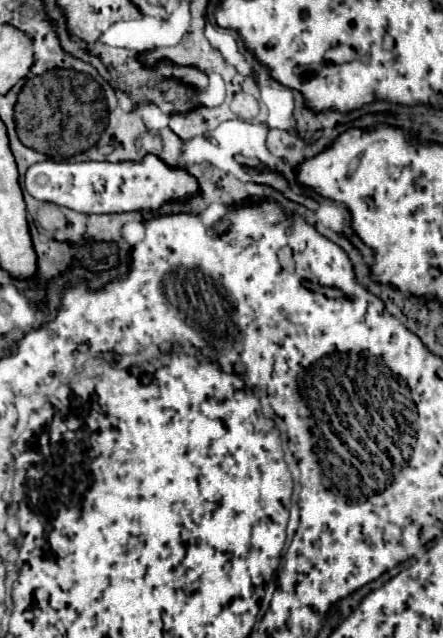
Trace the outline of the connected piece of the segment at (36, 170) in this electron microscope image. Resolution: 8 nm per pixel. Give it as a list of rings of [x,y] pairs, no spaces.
[[[145,156],[143,162],[37,162],[25,174],[27,192],[45,202],[53,202],[75,212],[101,214],[101,212],[131,212],[155,210],[165,200],[189,198],[197,190],[195,178],[181,168],[165,166],[157,156]]]

